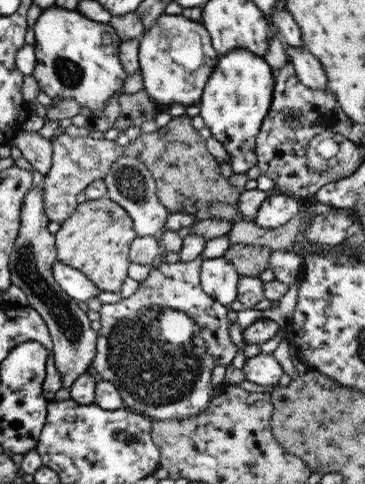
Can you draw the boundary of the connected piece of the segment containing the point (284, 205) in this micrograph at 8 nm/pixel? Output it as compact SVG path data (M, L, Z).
M272 192L257 210L254 222L265 229L278 228L294 218L302 209L303 200L290 194Z

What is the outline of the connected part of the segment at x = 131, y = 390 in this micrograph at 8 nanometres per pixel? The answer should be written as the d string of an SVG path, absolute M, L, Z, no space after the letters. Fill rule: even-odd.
M198 255L194 260L190 262L178 261L175 263L163 262L158 266L153 265L150 268L150 274L145 280L140 282L138 290L132 294L131 298L124 298L116 304L104 304L102 310L100 310L100 322L101 328L98 331L98 342L96 346L96 354L92 361L92 372L97 376L97 379L108 380L115 384L118 389L125 408L130 409L134 413L139 413L152 420L182 420L182 418L194 418L198 416L200 412L204 412L210 404L212 398L212 369L216 366L229 366L232 359L236 356L237 346L232 342L229 336L229 321L227 318L226 306L220 304L220 302L214 301L208 294L204 293L201 288L201 264L203 256Z

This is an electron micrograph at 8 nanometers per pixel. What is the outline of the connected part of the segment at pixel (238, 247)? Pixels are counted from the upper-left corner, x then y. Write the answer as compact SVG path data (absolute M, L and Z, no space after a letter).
M235 244L224 253L224 257L234 265L240 277L259 277L268 269L272 251L267 246Z

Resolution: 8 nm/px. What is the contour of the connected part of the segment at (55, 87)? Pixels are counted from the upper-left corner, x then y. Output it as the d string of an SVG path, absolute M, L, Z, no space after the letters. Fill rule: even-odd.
M56 6L43 9L33 24L35 34L36 70L33 77L55 101L73 98L79 106L96 119L109 103L111 96L121 94L127 78L120 64L121 38L109 23L99 23L82 16L77 10Z

